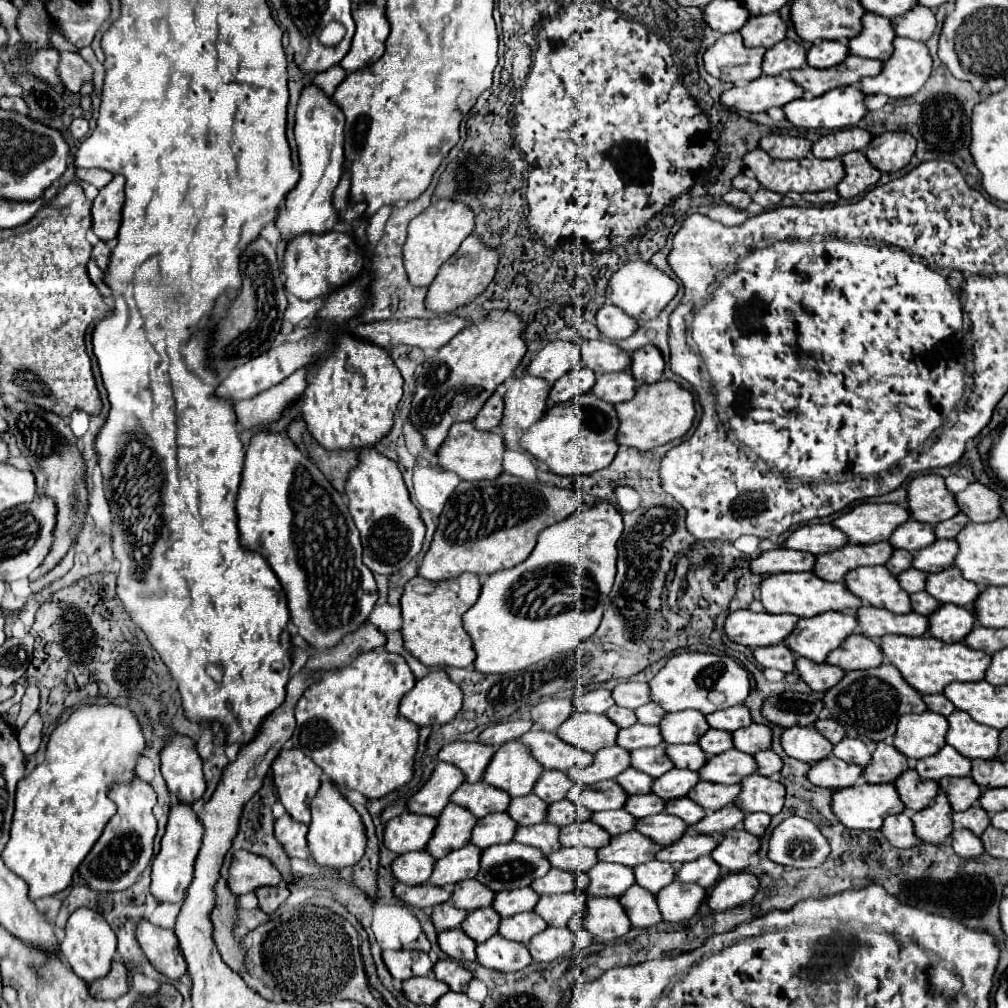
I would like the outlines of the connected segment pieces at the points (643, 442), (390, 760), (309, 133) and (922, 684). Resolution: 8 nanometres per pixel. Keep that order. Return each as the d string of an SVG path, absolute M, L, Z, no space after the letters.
M659 380L653 384L641 384L635 398L617 404L617 414L621 418L621 430L617 432L617 442L633 446L639 450L651 450L681 438L689 432L695 420L695 400L689 390L673 380Z
M385 650L361 652L349 666L337 670L321 670L321 678L313 682L297 700L293 746L307 754L333 782L345 782L351 790L367 798L381 798L395 788L407 784L413 776L413 756L417 752L419 728L399 714L399 702L405 692L415 686L413 672L399 654Z
M309 84L301 90L301 98L297 104L297 122L295 122L295 140L299 146L299 172L301 178L297 186L287 194L283 202L283 214L277 216L275 226L283 234L283 238L295 238L303 232L329 232L337 222L337 212L331 204L333 190L339 184L343 170L343 142L345 142L345 114L339 104L325 94L319 86Z
M885 634L881 638L881 652L887 656L887 660L901 672L907 684L911 684L921 694L939 694L949 682L976 682L985 678L985 670L989 668L989 656L985 652L973 652L973 648L965 646L963 642L957 644L945 644L931 636L897 636L897 634Z

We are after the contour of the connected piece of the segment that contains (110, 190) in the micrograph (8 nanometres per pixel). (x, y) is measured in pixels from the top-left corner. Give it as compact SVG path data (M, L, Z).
M115 176L105 188L99 190L99 196L93 200L91 230L103 242L111 242L117 238L117 230L121 226L121 210L125 202L123 186L125 186L125 178Z

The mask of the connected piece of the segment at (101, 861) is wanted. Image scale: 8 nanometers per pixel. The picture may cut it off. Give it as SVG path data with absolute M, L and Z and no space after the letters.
M135 778L133 784L111 788L109 796L117 804L117 814L109 820L101 838L95 842L77 870L79 878L97 892L119 892L131 888L153 856L153 838L157 832L157 820L151 812L157 796L149 784Z

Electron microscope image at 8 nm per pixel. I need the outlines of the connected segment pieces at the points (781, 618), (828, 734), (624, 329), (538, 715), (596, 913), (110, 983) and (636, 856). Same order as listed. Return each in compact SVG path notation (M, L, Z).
M735 610L725 620L725 634L731 642L747 648L769 646L783 642L789 630L797 624L797 616L791 614L767 614L751 610Z
M817 720L813 726L815 726L815 730L817 730L819 734L825 734L825 738L827 738L831 744L837 744L839 740L845 738L845 728L839 726L839 724L833 722L833 720Z
M605 302L605 306L597 312L597 328L605 338L615 342L615 340L629 338L639 328L639 324L621 308L613 306L611 302Z
M551 698L531 708L531 720L535 728L539 726L545 732L555 732L569 716L573 714L573 700L571 698Z
M587 898L583 930L593 934L593 942L607 944L629 932L629 918L617 898Z
M113 962L105 978L89 982L89 994L97 1000L117 1000L127 992L127 968L123 962Z
M631 830L631 832L625 832L625 834L613 836L607 846L601 846L597 850L597 858L601 862L637 866L637 864L653 860L657 850L661 850L661 846L657 846L655 842L649 842L649 838Z

